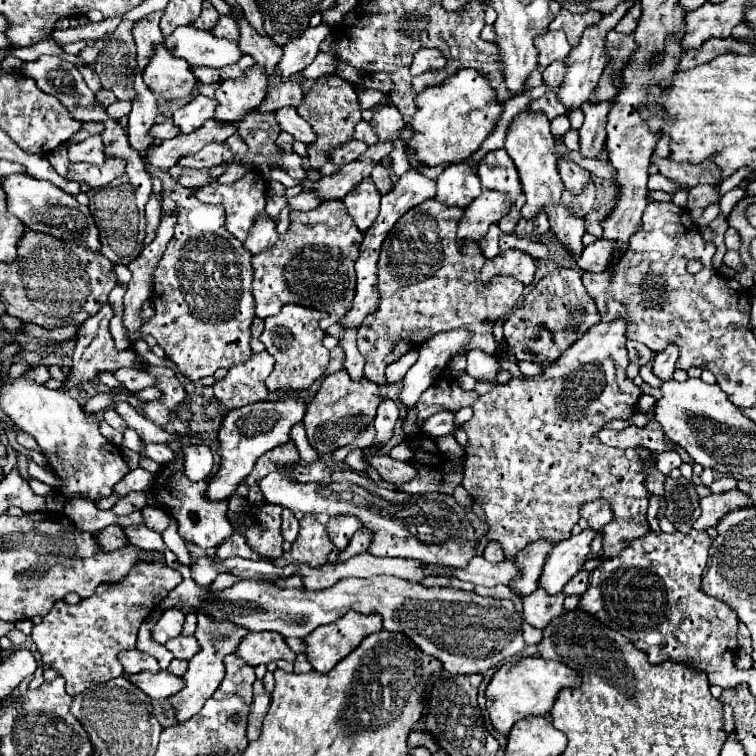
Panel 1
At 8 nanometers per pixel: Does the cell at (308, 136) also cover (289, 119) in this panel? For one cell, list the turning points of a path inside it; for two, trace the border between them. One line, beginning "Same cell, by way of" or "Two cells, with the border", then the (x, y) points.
Same cell, by way of (307, 132)

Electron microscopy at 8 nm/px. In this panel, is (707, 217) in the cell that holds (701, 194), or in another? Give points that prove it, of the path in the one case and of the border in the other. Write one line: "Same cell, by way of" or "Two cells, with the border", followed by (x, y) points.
Two cells, with the border (703, 210), (705, 210), (710, 205), (719, 203)

